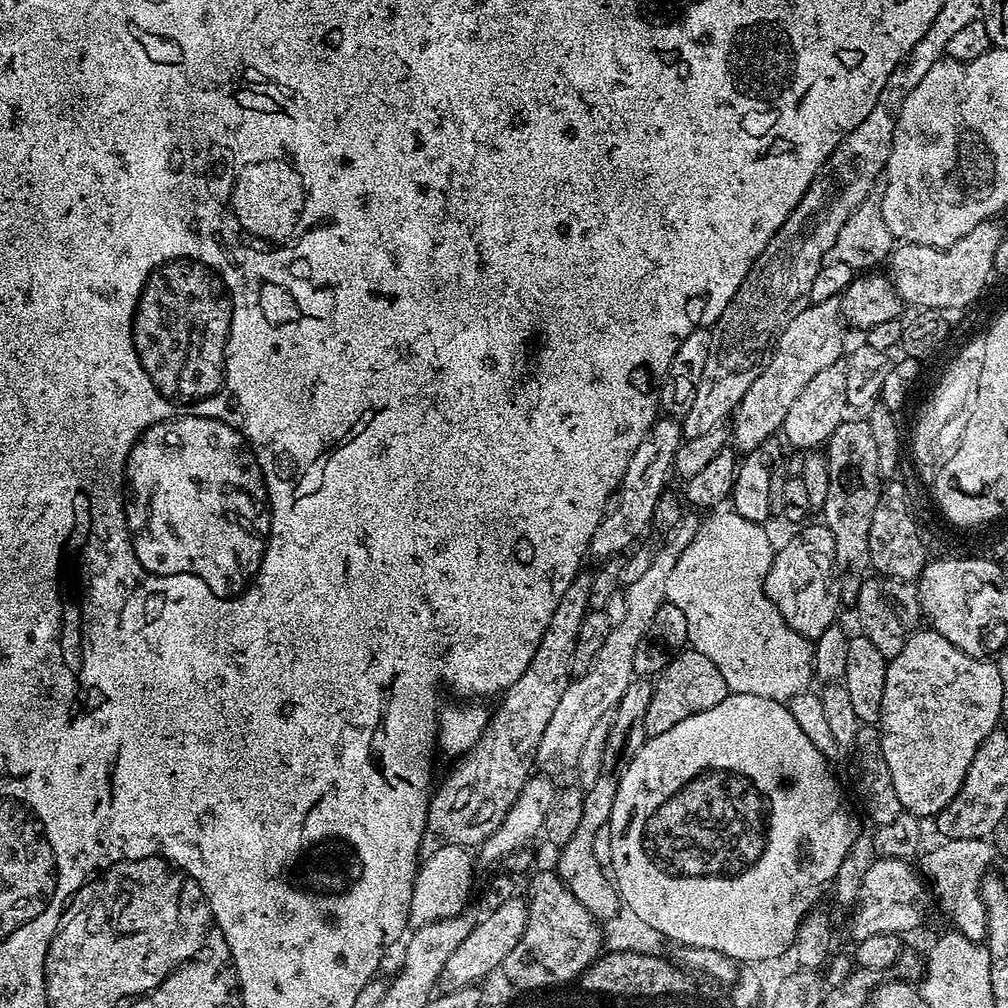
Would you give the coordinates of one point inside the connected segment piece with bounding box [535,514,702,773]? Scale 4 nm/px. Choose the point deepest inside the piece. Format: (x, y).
(587, 698)

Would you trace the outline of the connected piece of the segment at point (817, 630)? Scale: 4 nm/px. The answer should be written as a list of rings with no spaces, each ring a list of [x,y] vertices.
[[[823,522],[811,524],[801,527],[797,536],[790,537],[781,548],[779,545],[775,549],[764,593],[793,632],[815,642],[827,627],[837,623],[836,607],[841,607],[842,601],[836,583],[834,534],[830,534]]]

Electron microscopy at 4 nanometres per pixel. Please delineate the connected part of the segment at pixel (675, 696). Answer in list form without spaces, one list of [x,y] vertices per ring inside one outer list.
[[[685,647],[654,678],[650,707],[646,710],[646,734],[648,737],[666,734],[666,730],[678,726],[678,722],[694,718],[694,714],[702,714],[702,710],[718,706],[718,702],[729,695],[726,678],[722,678],[718,666],[714,666],[706,654],[698,654],[692,647]]]

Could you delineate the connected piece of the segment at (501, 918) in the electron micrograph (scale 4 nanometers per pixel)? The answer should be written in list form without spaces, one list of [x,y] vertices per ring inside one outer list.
[[[515,898],[489,911],[484,917],[486,917],[485,920],[477,919],[473,923],[470,934],[462,938],[458,950],[454,950],[446,966],[442,966],[439,982],[441,989],[470,988],[484,982],[495,968],[497,971],[503,965],[506,954],[510,954],[510,950],[518,946],[518,938],[522,938],[522,930],[526,930],[528,905],[523,899]]]

